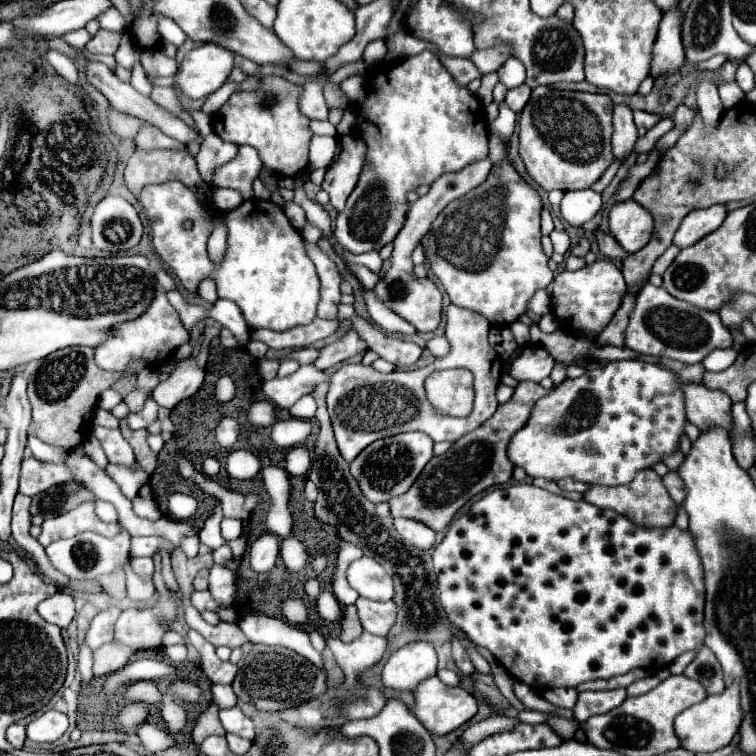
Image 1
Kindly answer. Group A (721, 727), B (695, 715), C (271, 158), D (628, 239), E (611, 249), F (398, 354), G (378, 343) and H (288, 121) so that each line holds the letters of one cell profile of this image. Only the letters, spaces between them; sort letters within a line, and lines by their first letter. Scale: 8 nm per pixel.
A B
C H
D
E
F G

